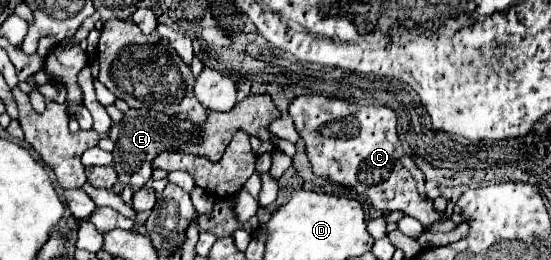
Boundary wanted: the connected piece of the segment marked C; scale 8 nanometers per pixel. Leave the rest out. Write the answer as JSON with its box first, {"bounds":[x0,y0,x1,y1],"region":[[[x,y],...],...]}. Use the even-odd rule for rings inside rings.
{"bounds":[289,95,445,227],"region":[[[301,95],[289,103],[289,115],[305,141],[305,151],[315,175],[367,197],[381,213],[403,211],[425,227],[445,219],[443,213],[435,211],[433,200],[419,195],[413,175],[401,163],[405,151],[397,137],[397,115],[393,109],[385,105],[357,105],[325,95]]]}

